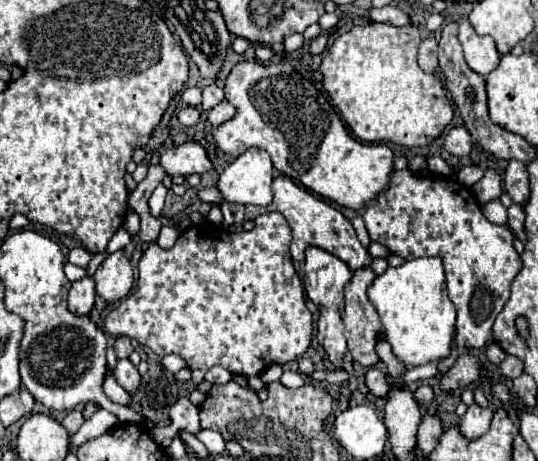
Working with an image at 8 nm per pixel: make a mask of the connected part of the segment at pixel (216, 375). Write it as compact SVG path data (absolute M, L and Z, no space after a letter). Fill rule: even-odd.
M215 365L215 367L211 367L211 369L205 373L205 381L213 383L213 385L229 383L229 379L231 379L231 373L229 373L225 367L221 367L221 365Z

